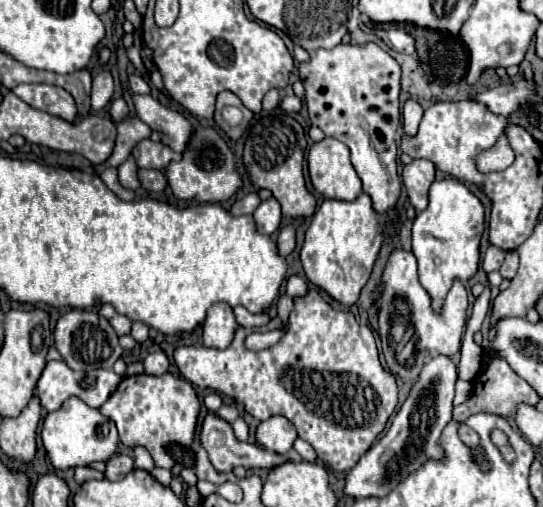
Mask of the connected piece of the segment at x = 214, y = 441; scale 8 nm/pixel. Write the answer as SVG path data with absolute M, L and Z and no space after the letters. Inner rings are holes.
M209 412L203 420L201 444L209 454L209 460L217 472L233 472L237 466L245 468L273 468L285 462L283 456L267 452L265 448L249 442L239 442L231 426Z

